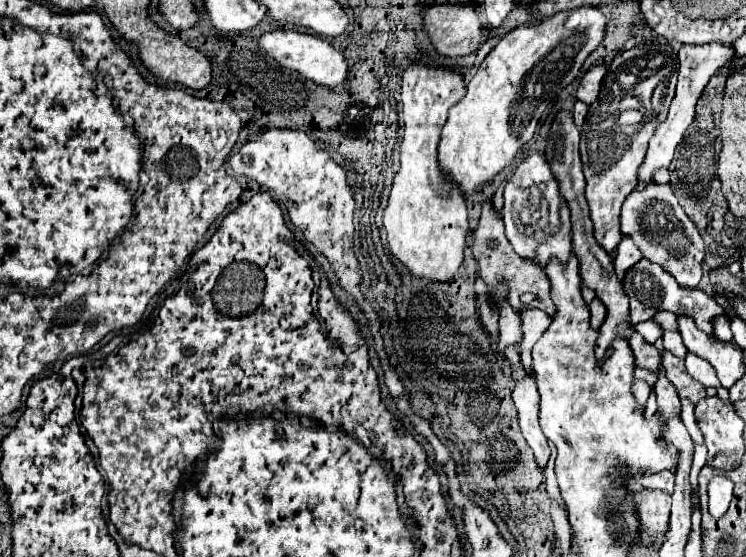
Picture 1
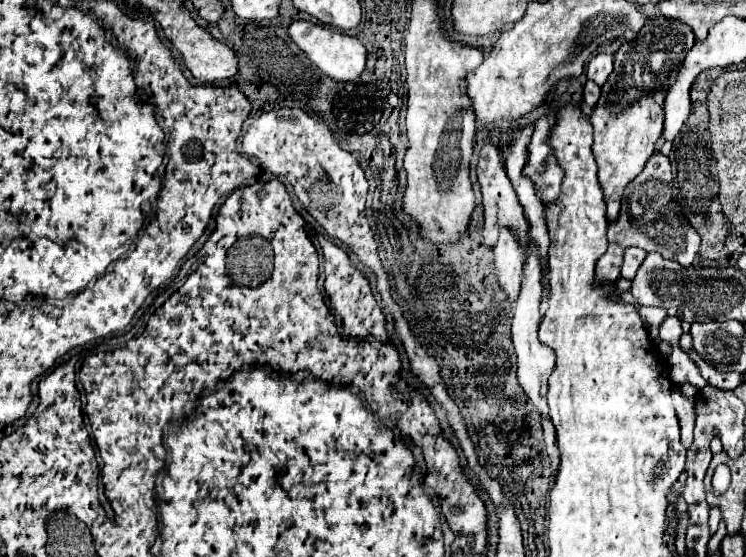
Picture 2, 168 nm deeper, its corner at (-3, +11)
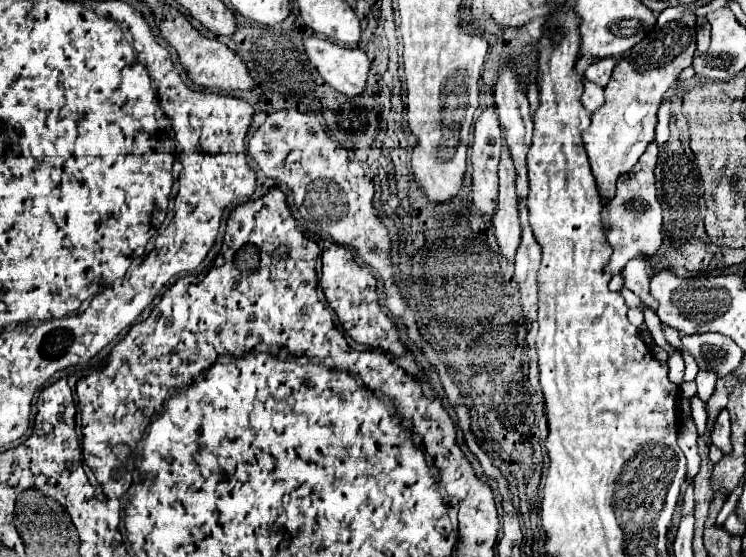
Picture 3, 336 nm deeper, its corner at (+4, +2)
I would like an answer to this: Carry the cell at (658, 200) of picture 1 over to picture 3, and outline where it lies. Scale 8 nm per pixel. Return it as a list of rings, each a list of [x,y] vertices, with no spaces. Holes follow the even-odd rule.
[[[652,142],[646,148],[646,152],[642,154],[642,158],[638,160],[638,164],[634,166],[634,170],[630,170],[630,174],[624,174],[622,178],[618,178],[616,196],[602,210],[602,224],[606,230],[606,238],[608,238],[610,246],[614,248],[612,258],[606,264],[606,272],[612,276],[620,274],[622,266],[630,258],[636,258],[636,256],[650,258],[650,256],[658,254],[664,246],[662,204],[656,196],[656,176],[654,176],[656,160],[658,160],[658,146],[656,146],[656,142]]]

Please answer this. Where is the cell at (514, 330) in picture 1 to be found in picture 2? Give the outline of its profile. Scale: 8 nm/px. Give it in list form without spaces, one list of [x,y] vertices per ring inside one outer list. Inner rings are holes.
[[[501,229],[499,241],[493,251],[495,251],[497,281],[509,299],[517,299],[521,285],[521,267],[523,267],[521,243],[517,241],[511,229]]]

